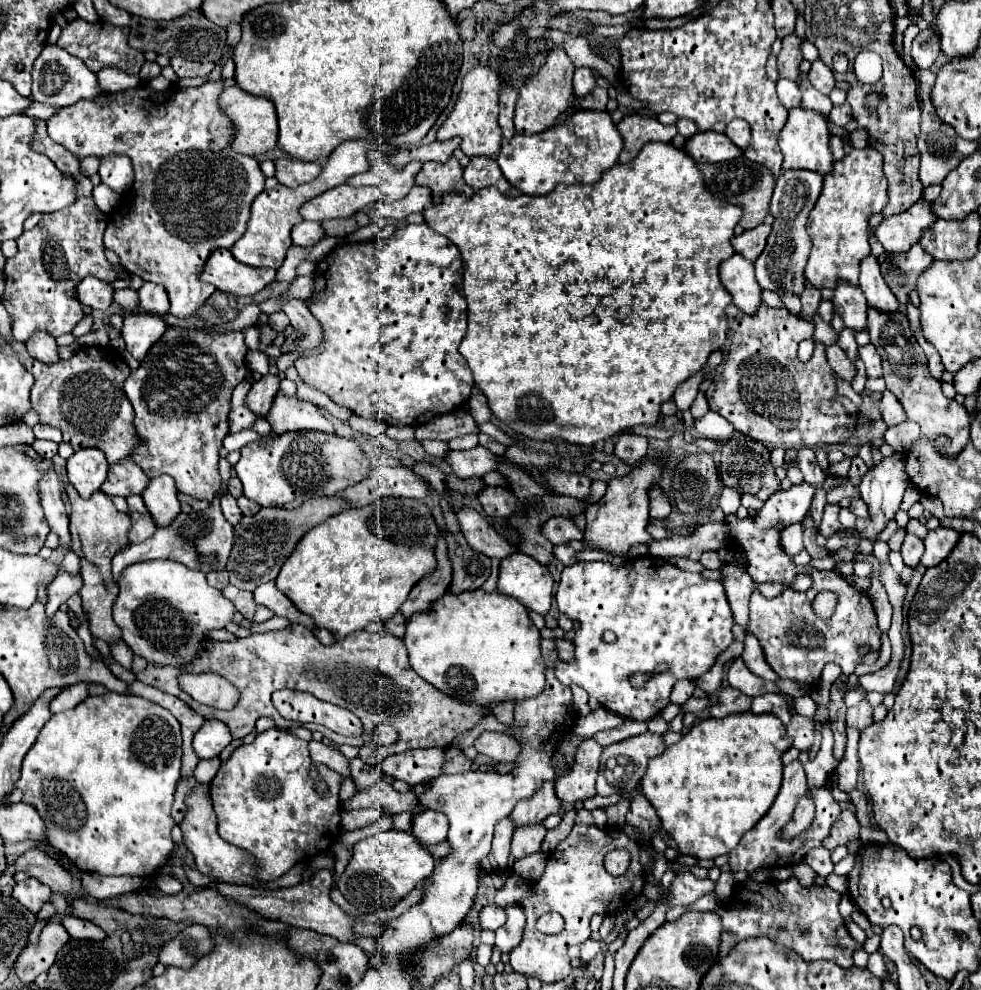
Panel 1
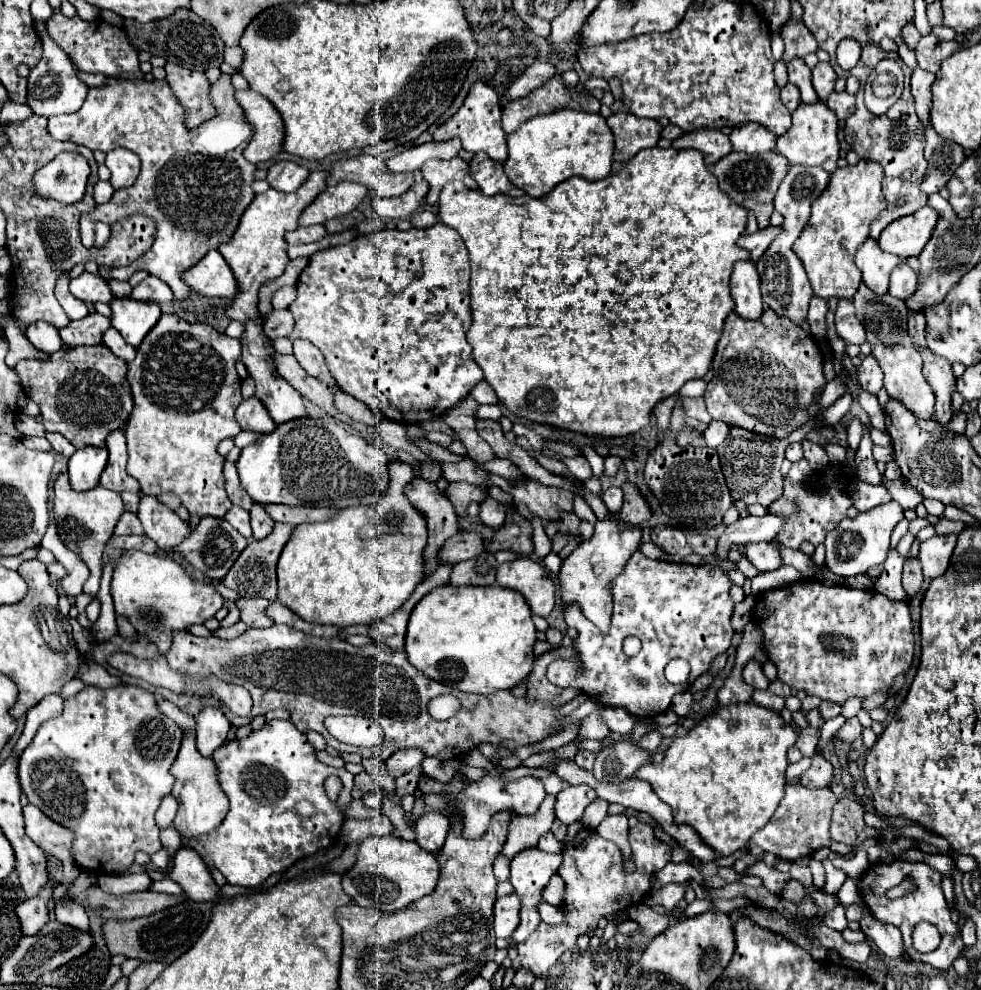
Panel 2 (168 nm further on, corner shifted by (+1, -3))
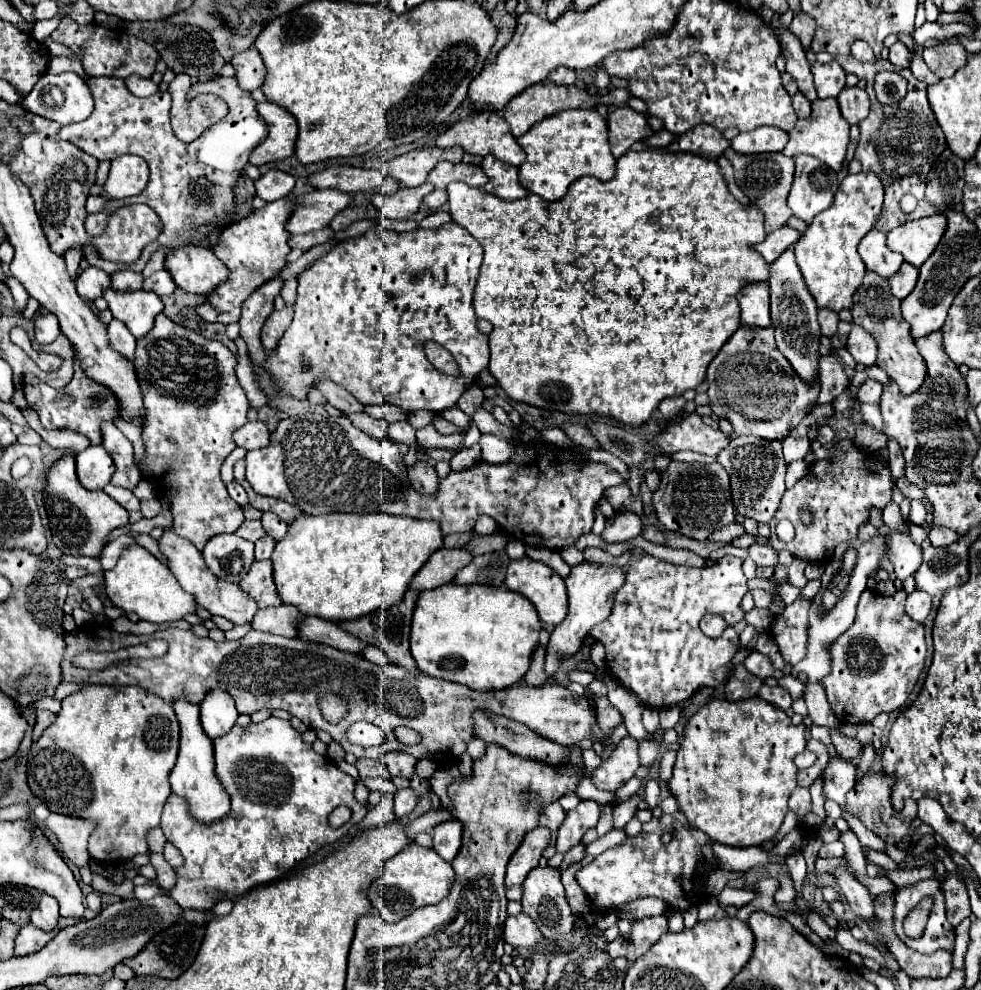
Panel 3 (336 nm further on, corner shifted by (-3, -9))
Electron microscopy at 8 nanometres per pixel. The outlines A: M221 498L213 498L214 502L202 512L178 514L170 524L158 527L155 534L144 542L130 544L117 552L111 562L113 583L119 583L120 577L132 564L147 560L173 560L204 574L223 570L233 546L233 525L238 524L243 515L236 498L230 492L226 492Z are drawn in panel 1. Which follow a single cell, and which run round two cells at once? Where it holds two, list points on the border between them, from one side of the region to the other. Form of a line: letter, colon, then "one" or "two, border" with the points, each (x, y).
A: two, border (221, 499), (221, 513), (233, 524)

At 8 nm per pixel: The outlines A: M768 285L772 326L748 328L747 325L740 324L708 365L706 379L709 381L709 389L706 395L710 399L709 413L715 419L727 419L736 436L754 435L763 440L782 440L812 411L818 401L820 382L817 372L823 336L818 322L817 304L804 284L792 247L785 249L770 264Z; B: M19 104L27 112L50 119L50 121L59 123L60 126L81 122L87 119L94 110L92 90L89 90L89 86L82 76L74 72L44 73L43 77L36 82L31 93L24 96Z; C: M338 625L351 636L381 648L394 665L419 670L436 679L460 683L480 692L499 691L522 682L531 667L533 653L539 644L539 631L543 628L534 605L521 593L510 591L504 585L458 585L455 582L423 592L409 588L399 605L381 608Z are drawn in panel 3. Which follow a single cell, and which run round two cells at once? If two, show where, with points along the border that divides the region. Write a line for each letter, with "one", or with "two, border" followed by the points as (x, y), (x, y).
A: two, border (773, 326), (776, 348), (794, 371), (808, 383), (812, 382), (816, 374)
B: one
C: two, border (421, 592), (416, 599), (409, 629), (409, 649), (417, 669)

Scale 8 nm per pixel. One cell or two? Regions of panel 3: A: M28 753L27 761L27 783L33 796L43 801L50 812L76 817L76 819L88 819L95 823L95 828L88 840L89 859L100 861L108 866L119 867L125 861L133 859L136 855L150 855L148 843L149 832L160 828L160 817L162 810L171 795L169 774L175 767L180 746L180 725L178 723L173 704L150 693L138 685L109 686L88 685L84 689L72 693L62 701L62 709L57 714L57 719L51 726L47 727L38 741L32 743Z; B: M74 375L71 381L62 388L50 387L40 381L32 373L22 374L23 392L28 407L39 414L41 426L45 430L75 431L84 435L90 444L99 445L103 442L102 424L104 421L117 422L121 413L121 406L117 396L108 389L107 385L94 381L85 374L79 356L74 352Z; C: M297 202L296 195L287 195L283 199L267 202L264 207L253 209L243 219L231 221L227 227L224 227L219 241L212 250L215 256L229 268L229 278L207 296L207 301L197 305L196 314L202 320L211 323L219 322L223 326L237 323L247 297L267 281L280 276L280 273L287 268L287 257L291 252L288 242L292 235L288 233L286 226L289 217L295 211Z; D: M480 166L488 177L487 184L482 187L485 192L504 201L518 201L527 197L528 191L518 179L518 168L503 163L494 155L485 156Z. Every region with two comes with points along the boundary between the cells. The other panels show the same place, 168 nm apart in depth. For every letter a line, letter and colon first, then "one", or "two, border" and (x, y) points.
A: one
B: one
C: one
D: one

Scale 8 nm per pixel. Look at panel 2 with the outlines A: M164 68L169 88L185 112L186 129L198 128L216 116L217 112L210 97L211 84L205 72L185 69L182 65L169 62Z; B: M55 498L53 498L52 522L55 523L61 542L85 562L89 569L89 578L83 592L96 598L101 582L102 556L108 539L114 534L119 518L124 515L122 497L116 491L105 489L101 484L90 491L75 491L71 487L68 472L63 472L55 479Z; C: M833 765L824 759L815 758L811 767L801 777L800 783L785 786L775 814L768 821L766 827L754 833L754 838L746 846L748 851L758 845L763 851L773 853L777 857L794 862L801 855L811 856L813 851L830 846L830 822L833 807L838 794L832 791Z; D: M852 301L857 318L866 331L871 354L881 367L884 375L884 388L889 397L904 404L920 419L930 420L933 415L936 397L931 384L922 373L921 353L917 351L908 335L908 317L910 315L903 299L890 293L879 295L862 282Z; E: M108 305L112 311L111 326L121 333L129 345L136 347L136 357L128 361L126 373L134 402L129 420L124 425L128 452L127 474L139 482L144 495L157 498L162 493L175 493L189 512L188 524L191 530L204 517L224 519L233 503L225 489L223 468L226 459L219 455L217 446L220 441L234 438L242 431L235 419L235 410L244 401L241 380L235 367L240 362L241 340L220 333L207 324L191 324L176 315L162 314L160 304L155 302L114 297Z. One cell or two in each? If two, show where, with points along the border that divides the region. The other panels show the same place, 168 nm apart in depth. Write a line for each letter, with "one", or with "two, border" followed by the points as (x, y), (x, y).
A: one
B: one
C: two, border (800, 783), (807, 789), (830, 787)
D: one
E: two, border (162, 314), (144, 335), (138, 347)

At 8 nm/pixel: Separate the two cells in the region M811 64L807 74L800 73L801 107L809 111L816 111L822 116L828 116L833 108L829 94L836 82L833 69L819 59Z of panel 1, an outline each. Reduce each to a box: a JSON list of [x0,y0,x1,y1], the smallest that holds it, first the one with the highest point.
[[807,59,836,95],[799,73,833,116]]

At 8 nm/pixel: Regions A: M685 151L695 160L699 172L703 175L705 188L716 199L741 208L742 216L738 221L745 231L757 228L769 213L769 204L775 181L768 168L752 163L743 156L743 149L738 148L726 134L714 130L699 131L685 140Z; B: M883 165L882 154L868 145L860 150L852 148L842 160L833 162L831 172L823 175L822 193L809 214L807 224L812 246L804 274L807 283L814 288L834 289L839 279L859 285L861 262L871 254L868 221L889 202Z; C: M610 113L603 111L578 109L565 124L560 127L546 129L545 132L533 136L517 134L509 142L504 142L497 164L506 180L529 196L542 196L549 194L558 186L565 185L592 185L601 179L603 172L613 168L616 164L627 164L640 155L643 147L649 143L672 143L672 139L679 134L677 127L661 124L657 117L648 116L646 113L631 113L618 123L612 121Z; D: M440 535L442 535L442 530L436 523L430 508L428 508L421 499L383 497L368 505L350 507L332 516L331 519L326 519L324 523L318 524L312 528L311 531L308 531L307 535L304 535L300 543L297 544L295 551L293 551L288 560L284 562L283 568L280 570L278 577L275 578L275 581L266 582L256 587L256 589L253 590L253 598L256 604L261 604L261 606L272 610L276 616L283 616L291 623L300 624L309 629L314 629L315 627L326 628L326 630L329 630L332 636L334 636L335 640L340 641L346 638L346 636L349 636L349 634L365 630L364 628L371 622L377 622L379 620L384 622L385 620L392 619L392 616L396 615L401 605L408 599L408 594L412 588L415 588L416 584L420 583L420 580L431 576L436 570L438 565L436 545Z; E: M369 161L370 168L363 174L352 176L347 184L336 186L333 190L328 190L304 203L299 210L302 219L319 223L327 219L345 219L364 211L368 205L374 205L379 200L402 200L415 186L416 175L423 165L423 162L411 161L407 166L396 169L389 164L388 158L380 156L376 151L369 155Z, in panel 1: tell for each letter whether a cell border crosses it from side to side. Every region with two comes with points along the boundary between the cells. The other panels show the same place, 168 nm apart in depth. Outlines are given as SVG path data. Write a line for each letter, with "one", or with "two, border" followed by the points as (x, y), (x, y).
A: two, border (742, 155), (740, 154), (726, 161), (697, 163)
B: one
C: two, border (616, 123), (615, 126), (622, 141), (618, 155), (619, 162)
D: two, border (275, 581), (274, 584), (302, 612), (312, 619), (315, 626)
E: two, border (347, 183), (355, 186), (374, 185), (379, 190), (382, 199)

